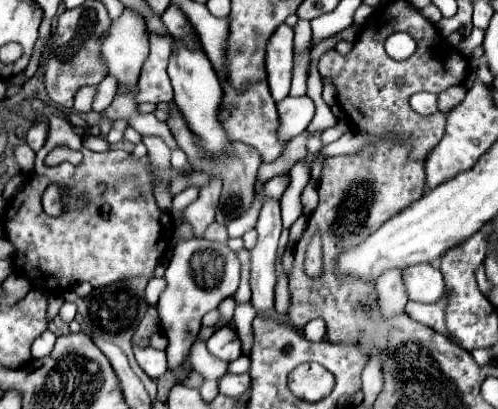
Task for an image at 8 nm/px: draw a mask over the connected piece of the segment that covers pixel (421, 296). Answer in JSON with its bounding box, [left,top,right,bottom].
[405,264,445,302]

